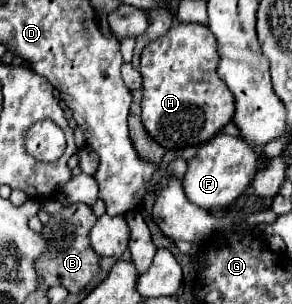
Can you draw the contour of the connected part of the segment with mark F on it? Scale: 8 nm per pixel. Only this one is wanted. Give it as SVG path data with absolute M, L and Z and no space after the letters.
M218 133L216 137L206 141L192 159L188 159L188 171L182 179L184 193L192 203L196 203L202 209L212 209L216 205L222 207L232 205L250 187L252 173L256 171L256 163L258 163L258 155L248 143L244 143L240 137Z

